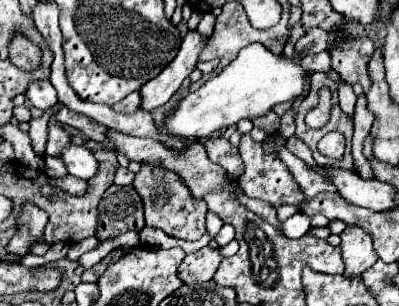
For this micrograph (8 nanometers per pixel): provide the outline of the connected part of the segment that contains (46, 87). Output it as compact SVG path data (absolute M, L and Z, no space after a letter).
M41 79L41 81L31 81L27 85L25 97L33 103L33 107L47 111L57 103L57 91L51 87L51 81Z

